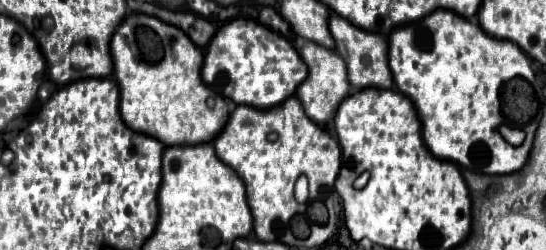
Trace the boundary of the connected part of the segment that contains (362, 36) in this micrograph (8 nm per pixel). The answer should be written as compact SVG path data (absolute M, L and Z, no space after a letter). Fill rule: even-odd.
M331 16L329 20L329 28L331 34L335 38L337 44L337 52L339 56L345 60L347 64L347 72L349 72L349 82L355 90L361 88L393 88L393 76L389 72L389 64L387 64L387 50L389 50L389 42L385 36L381 34L373 34L373 32L365 32L353 24L349 24L345 18L341 16Z

